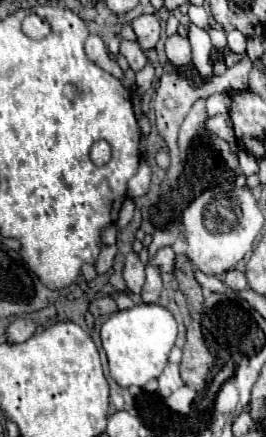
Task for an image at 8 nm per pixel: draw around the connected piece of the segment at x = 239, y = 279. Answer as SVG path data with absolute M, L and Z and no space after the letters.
M229 270L225 276L225 286L229 286L231 290L245 290L247 288L245 274L239 270Z

